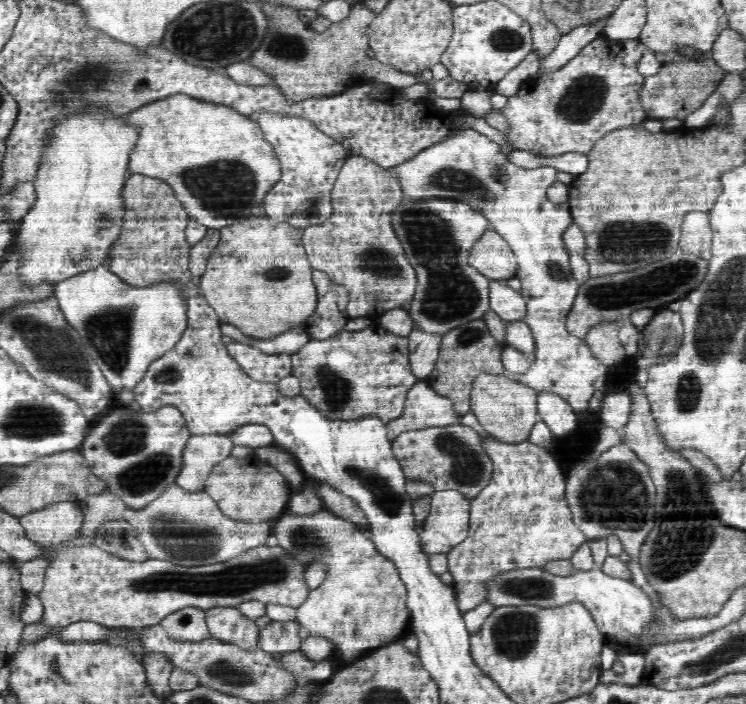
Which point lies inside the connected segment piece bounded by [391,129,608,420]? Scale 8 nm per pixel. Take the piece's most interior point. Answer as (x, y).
(466, 166)

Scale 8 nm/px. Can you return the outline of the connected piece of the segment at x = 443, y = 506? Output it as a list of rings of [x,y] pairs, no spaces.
[[[436,491],[431,496],[430,515],[419,528],[425,554],[447,554],[466,540],[470,514],[471,500],[460,492]]]

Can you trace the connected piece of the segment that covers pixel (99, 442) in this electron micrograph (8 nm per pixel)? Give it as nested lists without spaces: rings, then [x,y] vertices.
[[[166,405],[155,411],[134,412],[129,406],[116,408],[108,416],[90,430],[79,451],[86,459],[90,470],[98,478],[105,479],[109,486],[109,493],[120,498],[130,509],[144,509],[150,502],[159,498],[177,481],[184,465],[185,446],[191,437],[190,429],[186,426],[182,411],[177,406]]]

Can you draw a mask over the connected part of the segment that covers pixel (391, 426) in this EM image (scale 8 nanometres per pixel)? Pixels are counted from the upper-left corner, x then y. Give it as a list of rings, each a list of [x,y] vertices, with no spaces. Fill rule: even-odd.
[[[419,380],[409,390],[405,413],[386,425],[387,437],[393,441],[411,430],[460,425],[460,418],[460,414],[455,414],[451,400],[436,394],[426,380]]]

